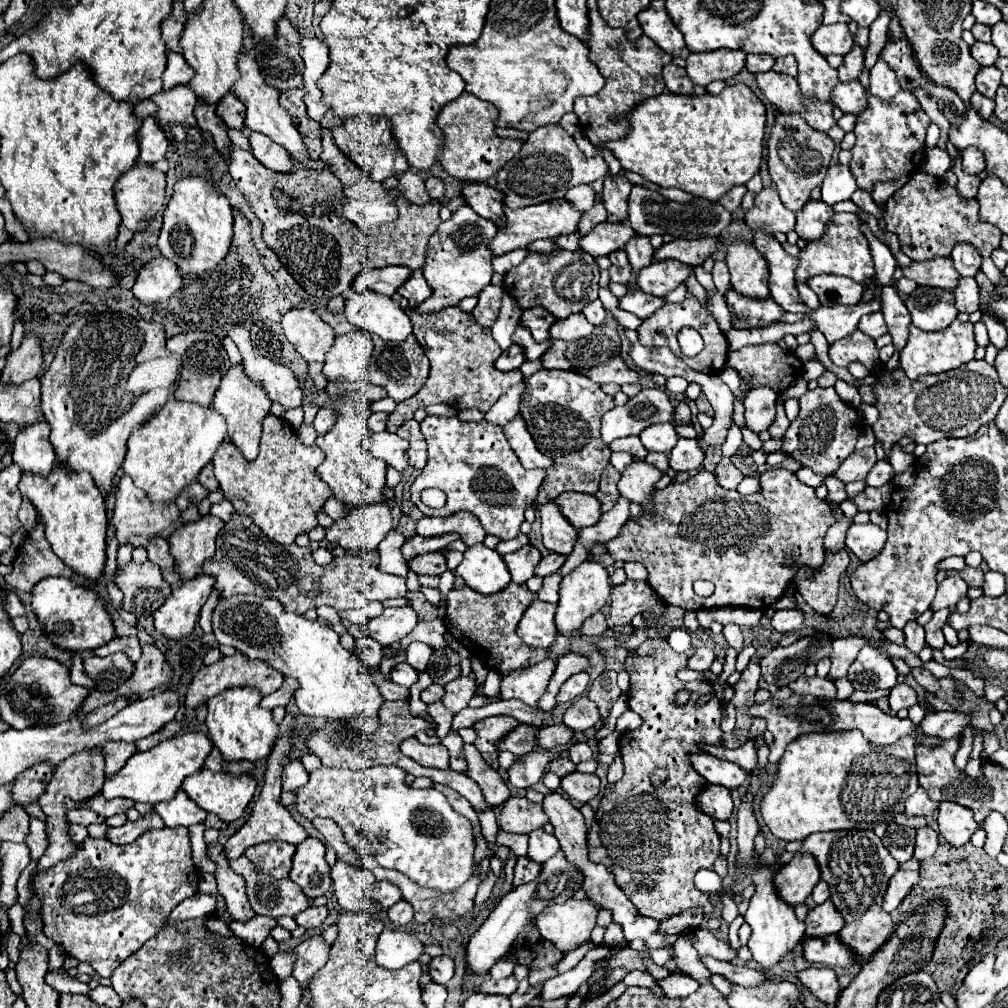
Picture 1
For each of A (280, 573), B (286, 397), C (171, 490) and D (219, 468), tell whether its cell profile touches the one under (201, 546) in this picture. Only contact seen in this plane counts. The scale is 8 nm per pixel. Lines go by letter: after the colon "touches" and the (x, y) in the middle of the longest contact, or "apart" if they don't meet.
A: touches (214, 550)
B: apart
C: apart
D: apart

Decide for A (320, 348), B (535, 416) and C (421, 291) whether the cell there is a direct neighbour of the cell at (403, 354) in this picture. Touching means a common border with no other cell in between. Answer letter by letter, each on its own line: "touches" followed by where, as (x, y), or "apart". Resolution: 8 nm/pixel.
A: apart
B: apart
C: apart

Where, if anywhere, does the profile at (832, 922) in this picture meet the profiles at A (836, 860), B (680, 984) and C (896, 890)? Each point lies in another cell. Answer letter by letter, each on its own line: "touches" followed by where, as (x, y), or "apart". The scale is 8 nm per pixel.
A: touches (838, 913)
B: apart
C: apart

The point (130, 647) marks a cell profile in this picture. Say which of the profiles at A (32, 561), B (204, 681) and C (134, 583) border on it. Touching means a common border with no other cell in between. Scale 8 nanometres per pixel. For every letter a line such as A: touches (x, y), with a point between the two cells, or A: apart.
A: apart
B: apart
C: apart

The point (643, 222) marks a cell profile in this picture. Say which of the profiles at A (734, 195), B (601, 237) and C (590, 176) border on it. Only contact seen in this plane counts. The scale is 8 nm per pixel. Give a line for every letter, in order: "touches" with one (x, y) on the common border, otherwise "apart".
A: touches (724, 207)
B: touches (631, 227)
C: apart

